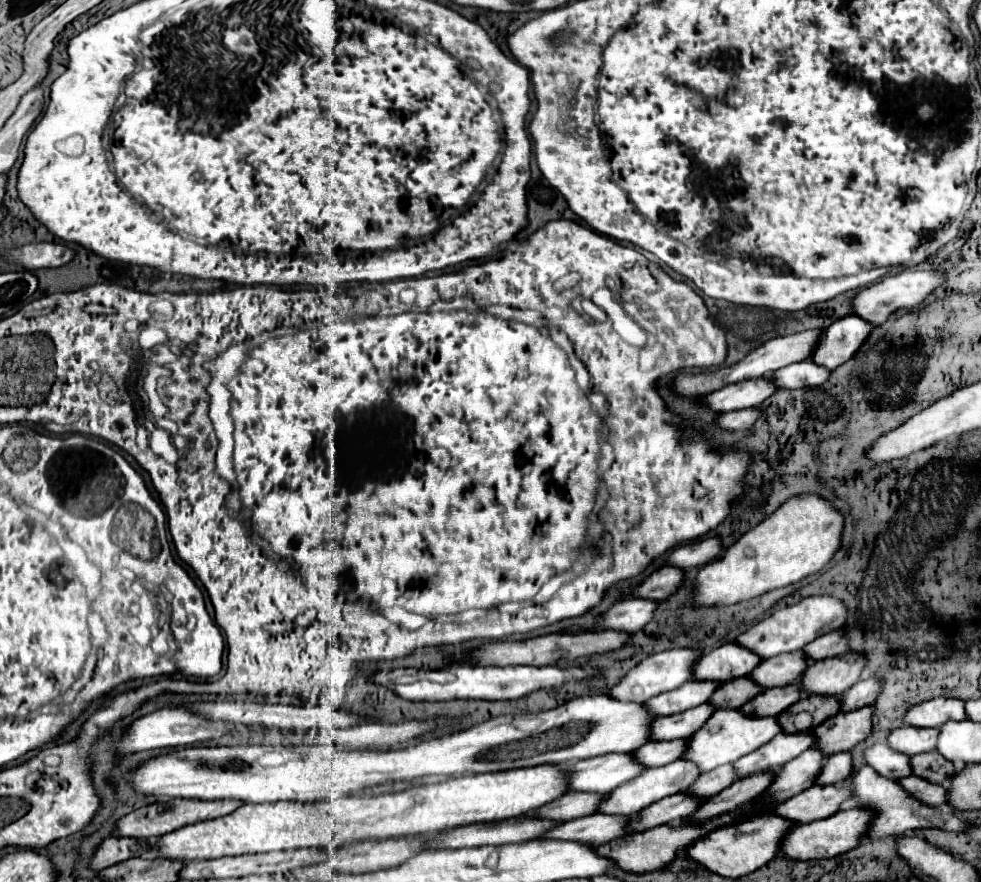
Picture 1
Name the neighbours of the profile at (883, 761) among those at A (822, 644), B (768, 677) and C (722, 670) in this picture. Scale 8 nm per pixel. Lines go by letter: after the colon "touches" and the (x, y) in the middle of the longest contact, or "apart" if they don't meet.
A: apart
B: apart
C: apart

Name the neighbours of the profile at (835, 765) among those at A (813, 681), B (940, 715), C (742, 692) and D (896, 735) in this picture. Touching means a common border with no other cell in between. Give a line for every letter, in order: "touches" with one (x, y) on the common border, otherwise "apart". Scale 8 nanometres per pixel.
A: apart
B: apart
C: apart
D: apart

